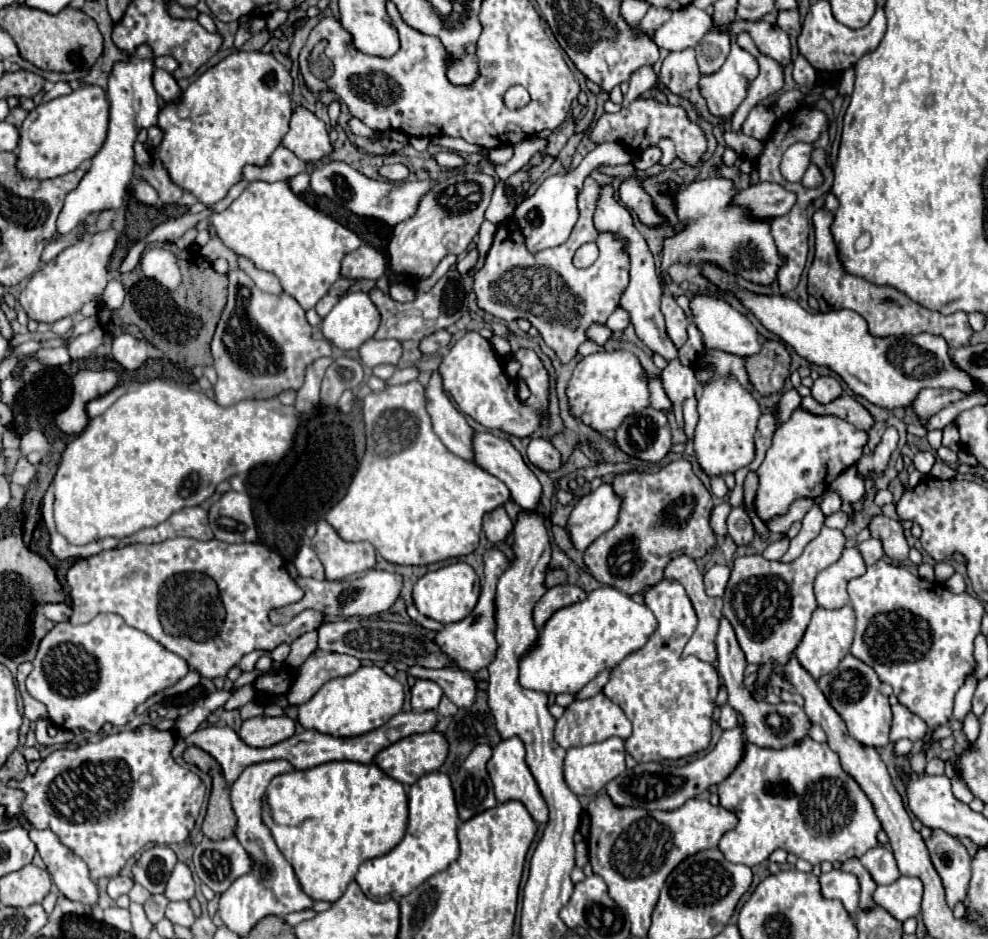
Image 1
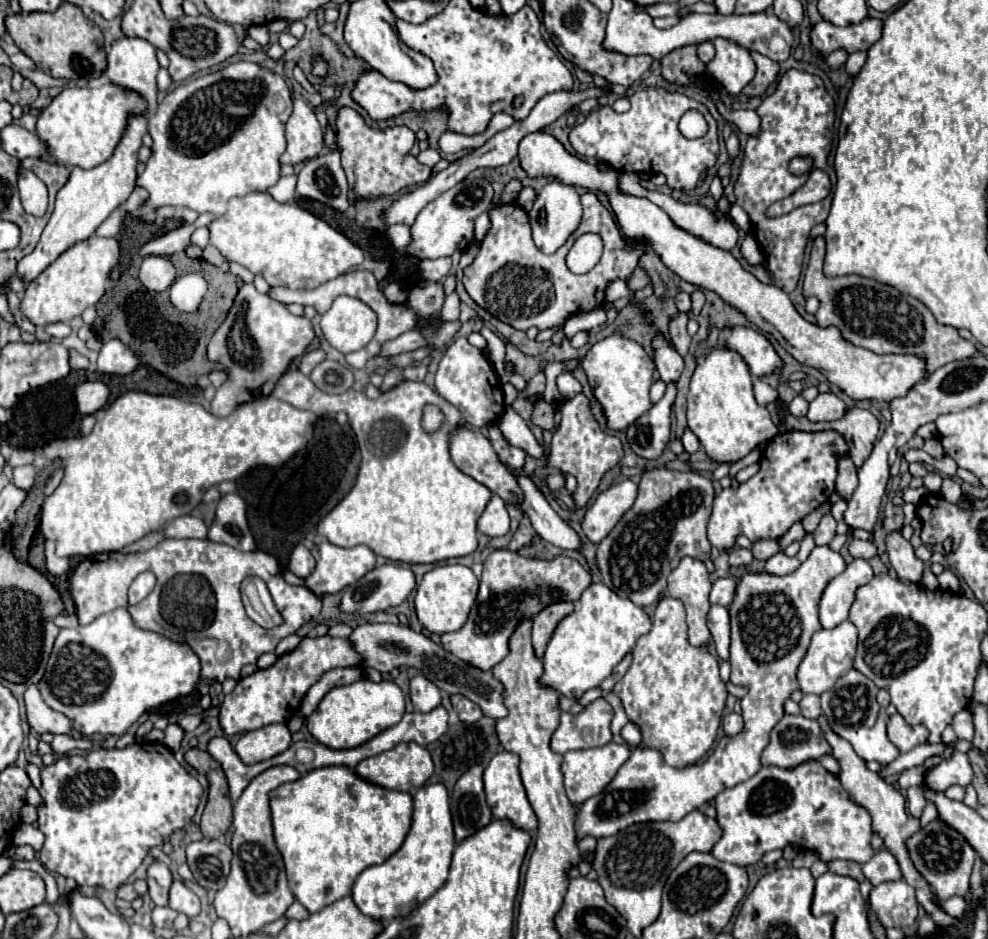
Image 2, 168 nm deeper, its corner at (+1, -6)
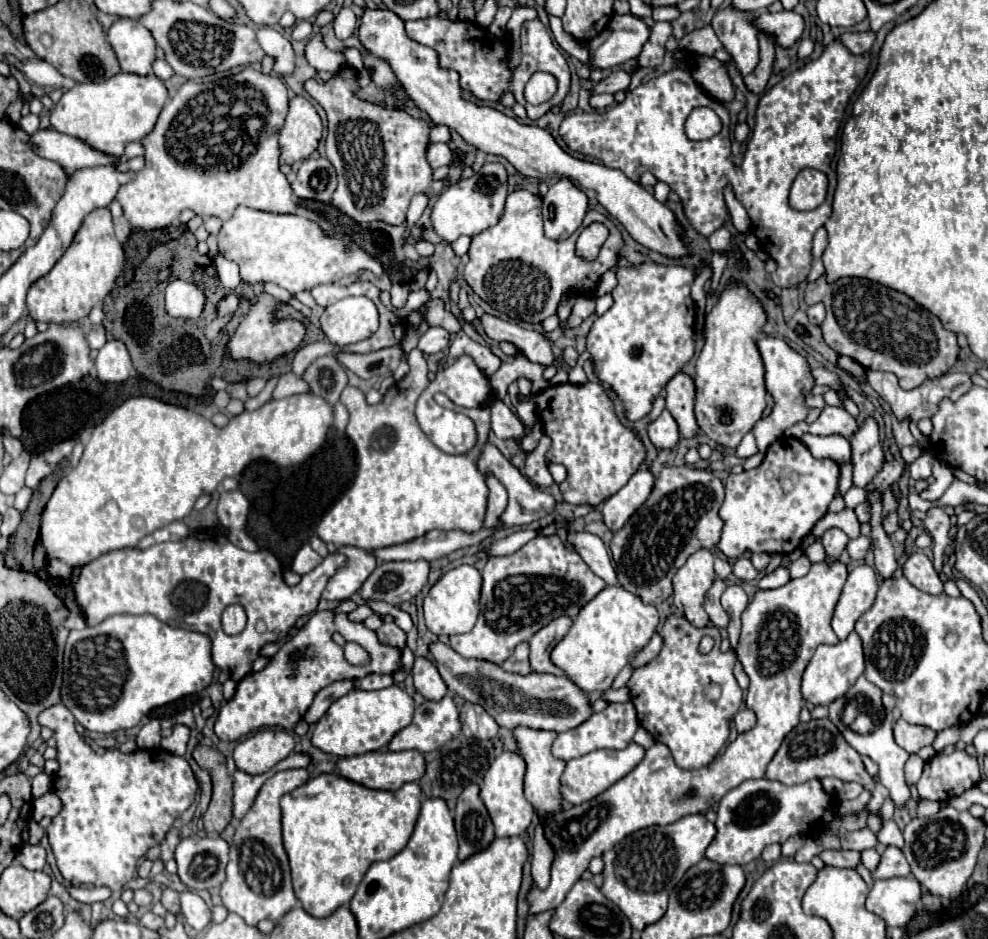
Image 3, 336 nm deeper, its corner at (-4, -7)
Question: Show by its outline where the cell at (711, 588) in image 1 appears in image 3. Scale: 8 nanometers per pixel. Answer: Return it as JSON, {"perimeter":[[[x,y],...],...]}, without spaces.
{"perimeter":[[[728,585],[726,591],[722,593],[722,607],[726,609],[728,617],[730,617],[730,625],[728,625],[728,641],[730,641],[730,649],[736,649],[738,645],[738,635],[740,635],[740,615],[748,605],[748,595],[744,593],[744,589],[740,585]]]}

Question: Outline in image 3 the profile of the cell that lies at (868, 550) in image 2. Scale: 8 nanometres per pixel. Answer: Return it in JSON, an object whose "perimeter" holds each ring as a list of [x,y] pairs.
{"perimeter":[[[856,537],[856,539],[850,539],[848,541],[848,553],[850,553],[850,559],[856,559],[856,561],[862,561],[870,549],[870,539],[868,537]]]}

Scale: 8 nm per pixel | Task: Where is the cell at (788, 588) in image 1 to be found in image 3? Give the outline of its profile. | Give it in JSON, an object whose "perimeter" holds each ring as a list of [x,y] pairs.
{"perimeter":[[[820,561],[812,563],[808,575],[790,579],[778,589],[756,589],[742,613],[742,633],[736,647],[736,657],[750,677],[746,707],[756,713],[756,725],[748,733],[738,735],[710,765],[692,771],[676,767],[670,749],[664,743],[654,743],[646,749],[644,759],[602,795],[550,815],[544,827],[556,851],[552,879],[548,889],[540,891],[532,887],[528,893],[530,913],[556,909],[572,889],[572,883],[588,869],[590,859],[612,849],[626,835],[650,825],[670,825],[692,813],[704,813],[742,781],[764,777],[766,765],[782,739],[800,723],[798,715],[804,707],[800,679],[808,661],[818,645],[838,641],[830,621],[846,577],[848,569],[842,561]]]}

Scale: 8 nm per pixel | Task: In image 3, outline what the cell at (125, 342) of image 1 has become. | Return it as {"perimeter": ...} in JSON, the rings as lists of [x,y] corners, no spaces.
{"perimeter":[[[108,341],[96,357],[98,379],[104,383],[122,383],[130,377],[132,361],[122,341]]]}

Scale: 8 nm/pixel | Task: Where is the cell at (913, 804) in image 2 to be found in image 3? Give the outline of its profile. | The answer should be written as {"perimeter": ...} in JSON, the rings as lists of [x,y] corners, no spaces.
{"perimeter":[[[912,755],[908,761],[906,761],[906,779],[908,779],[908,787],[914,787],[922,775],[922,767],[924,767],[924,761],[918,757],[918,755]]]}

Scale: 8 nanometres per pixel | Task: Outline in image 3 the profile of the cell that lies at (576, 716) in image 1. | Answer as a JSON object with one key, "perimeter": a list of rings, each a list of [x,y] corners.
{"perimeter":[[[626,701],[622,705],[620,703],[608,703],[608,707],[604,711],[594,713],[580,727],[560,733],[552,745],[552,755],[568,761],[572,757],[582,757],[594,749],[624,749],[632,741],[636,729],[638,729],[638,719],[636,719],[634,705],[630,701]]]}

